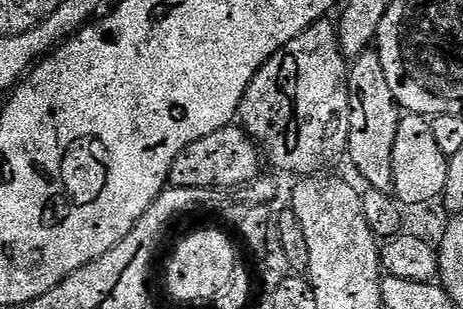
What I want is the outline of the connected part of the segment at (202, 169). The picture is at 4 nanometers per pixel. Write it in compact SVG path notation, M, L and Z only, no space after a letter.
M230 126L191 142L175 158L169 171L169 184L174 188L234 188L240 190L262 175L263 156L253 139L240 126Z

